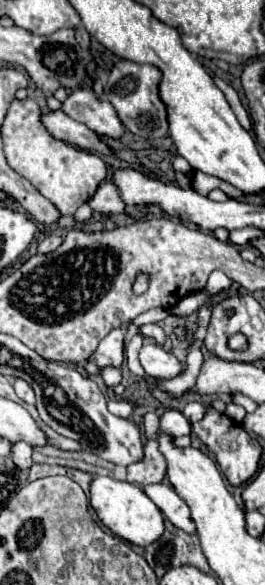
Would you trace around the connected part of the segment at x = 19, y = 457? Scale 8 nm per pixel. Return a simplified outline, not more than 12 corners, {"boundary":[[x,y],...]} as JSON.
{"boundary":[[16,442],[16,466],[32,466],[32,446]]}

